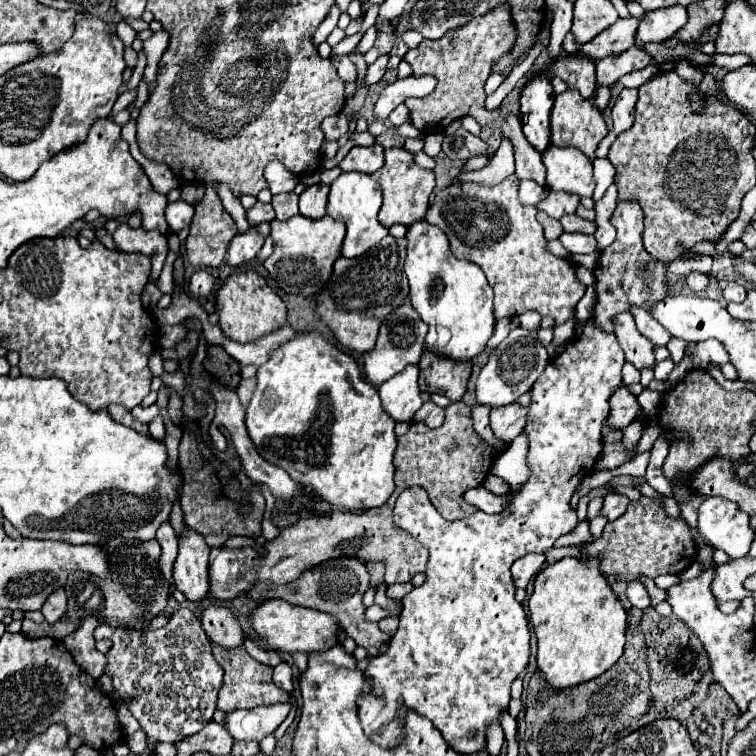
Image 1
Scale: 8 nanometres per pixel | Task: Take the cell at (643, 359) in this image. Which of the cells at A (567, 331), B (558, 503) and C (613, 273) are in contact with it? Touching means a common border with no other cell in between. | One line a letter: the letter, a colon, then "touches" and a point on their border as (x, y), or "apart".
A: apart
B: touches (620, 346)
C: touches (615, 316)

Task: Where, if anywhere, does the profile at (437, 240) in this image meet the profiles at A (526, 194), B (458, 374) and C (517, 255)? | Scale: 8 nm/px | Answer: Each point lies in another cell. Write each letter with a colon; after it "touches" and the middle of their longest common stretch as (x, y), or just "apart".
A: apart
B: touches (445, 356)
C: touches (469, 261)

